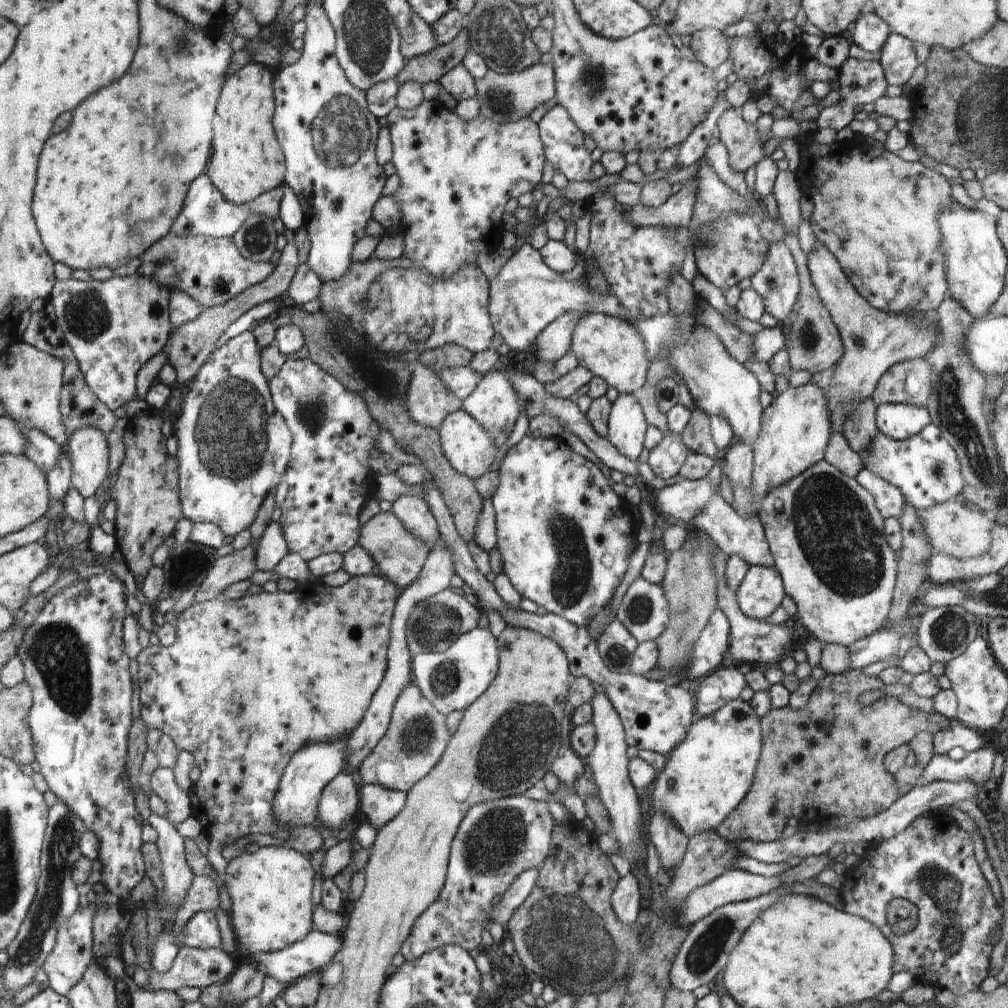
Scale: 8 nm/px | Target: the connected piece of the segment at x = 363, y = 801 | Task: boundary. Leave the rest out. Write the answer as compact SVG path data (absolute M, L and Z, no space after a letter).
M362 785L359 810L364 814L366 823L379 830L402 812L406 799L404 791L393 791L380 785Z

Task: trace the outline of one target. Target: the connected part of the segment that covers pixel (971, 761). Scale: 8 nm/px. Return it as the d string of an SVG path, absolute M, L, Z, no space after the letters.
M984 745L974 752L966 753L959 761L952 760L947 754L933 755L914 786L923 787L934 781L971 780L983 787L992 776L996 754L992 745Z

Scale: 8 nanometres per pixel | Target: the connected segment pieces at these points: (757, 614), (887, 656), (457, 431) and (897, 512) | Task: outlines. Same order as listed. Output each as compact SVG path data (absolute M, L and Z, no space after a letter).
M750 566L748 570L748 574L736 591L738 604L748 618L758 620L758 622L766 621L766 618L785 600L784 579L776 567Z
M879 630L847 647L849 668L863 670L869 664L888 661L895 667L893 656L898 650L901 635L898 632Z
M458 410L456 413L449 414L445 418L444 424L440 426L438 434L441 436L442 452L449 459L450 466L453 466L454 470L457 470L460 474L469 475L474 481L490 472L489 468L499 450L494 444L496 440L468 411Z
M863 468L856 476L856 481L867 491L873 494L877 509L886 518L899 519L905 512L905 495L898 487L886 482L882 477L876 476L873 472Z

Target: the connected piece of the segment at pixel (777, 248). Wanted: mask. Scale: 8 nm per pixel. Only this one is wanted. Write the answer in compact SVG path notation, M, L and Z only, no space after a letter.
M784 240L764 248L764 255L764 264L751 277L751 287L762 298L765 312L782 322L792 312L800 292L797 266Z

